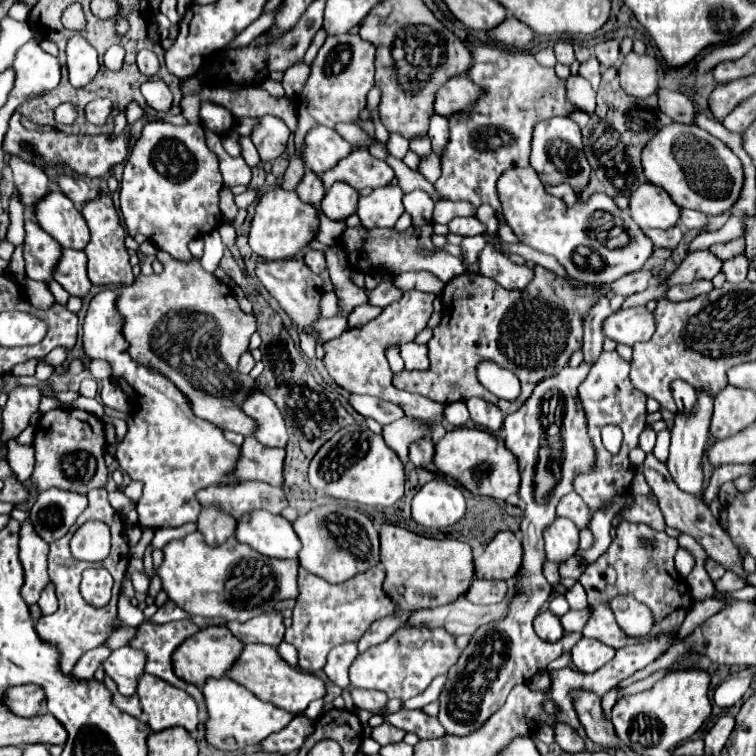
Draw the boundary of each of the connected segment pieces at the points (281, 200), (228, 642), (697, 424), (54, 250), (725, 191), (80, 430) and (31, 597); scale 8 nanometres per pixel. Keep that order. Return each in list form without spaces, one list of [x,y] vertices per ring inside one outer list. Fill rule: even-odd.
[[[274,187],[268,189],[256,205],[248,243],[250,249],[266,261],[292,259],[314,239],[316,229],[318,229],[318,209],[308,203],[302,203],[296,191],[284,191],[280,187]]]
[[[226,627],[202,629],[194,637],[188,637],[188,641],[184,641],[176,649],[176,653],[172,657],[174,673],[184,681],[188,681],[196,687],[202,687],[206,683],[206,679],[210,679],[210,677],[216,677],[216,679],[224,677],[226,671],[232,669],[232,665],[240,657],[242,649],[244,649],[244,643],[238,637],[234,637]]]
[[[698,391],[698,403],[690,415],[676,415],[676,423],[672,427],[672,445],[670,445],[670,457],[666,461],[666,467],[674,479],[674,483],[684,491],[690,493],[698,499],[704,501],[702,497],[702,483],[704,483],[704,473],[702,473],[702,459],[704,459],[704,445],[708,439],[708,429],[710,429],[710,417],[712,417],[712,397],[706,395],[704,391]]]
[[[26,217],[24,221],[26,239],[24,239],[24,261],[26,275],[38,281],[50,281],[54,275],[56,261],[60,259],[60,243],[56,243],[34,217]]]
[[[672,123],[664,127],[642,151],[642,167],[648,183],[662,187],[682,209],[694,209],[704,215],[722,215],[730,211],[742,191],[744,171],[740,159],[714,135],[698,125]]]
[[[52,409],[40,417],[40,427],[36,427],[34,435],[36,465],[30,481],[34,483],[38,493],[56,487],[86,495],[92,489],[106,487],[108,469],[102,455],[104,445],[106,445],[104,423],[98,417],[80,409]]]
[[[26,519],[20,531],[20,561],[26,573],[22,597],[28,605],[38,603],[40,593],[48,583],[46,557],[48,557],[48,543],[34,531],[32,521]]]

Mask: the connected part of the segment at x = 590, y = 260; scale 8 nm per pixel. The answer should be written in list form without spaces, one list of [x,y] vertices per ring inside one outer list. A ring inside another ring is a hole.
[[[532,167],[506,169],[496,187],[504,221],[512,227],[518,241],[556,257],[556,261],[560,261],[566,273],[576,281],[614,283],[622,275],[642,269],[646,259],[652,255],[652,243],[644,237],[642,229],[604,193],[594,193],[586,201],[578,195],[578,201],[568,207],[562,199],[546,193]],[[598,231],[626,231],[626,243],[610,249],[600,241]]]

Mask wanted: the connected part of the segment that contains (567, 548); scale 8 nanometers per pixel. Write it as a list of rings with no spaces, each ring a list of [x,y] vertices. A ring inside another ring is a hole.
[[[558,517],[544,533],[548,561],[562,563],[578,551],[578,527],[572,521]]]

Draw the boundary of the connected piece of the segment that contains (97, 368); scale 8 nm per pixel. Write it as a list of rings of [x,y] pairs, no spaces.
[[[96,359],[96,361],[90,361],[88,367],[90,367],[90,373],[92,373],[92,377],[94,377],[96,381],[108,379],[110,373],[112,373],[112,367],[108,365],[108,361],[100,361],[100,359]]]

